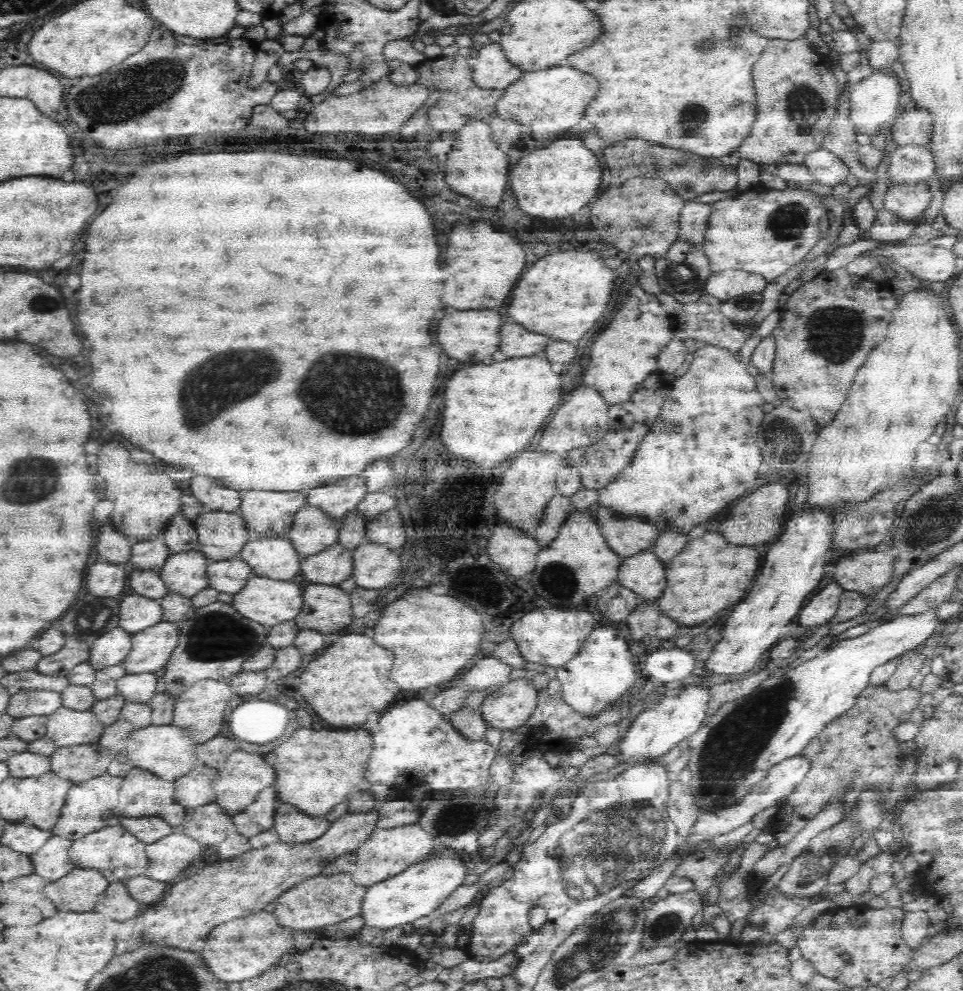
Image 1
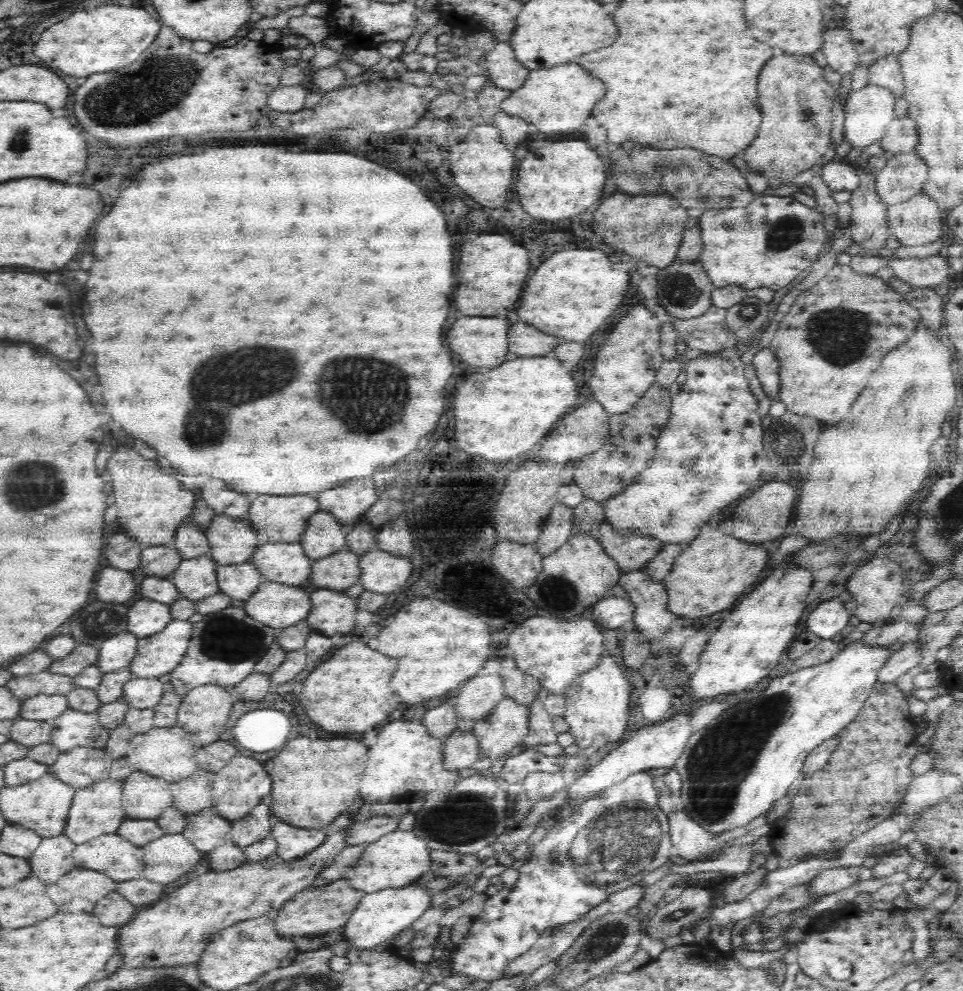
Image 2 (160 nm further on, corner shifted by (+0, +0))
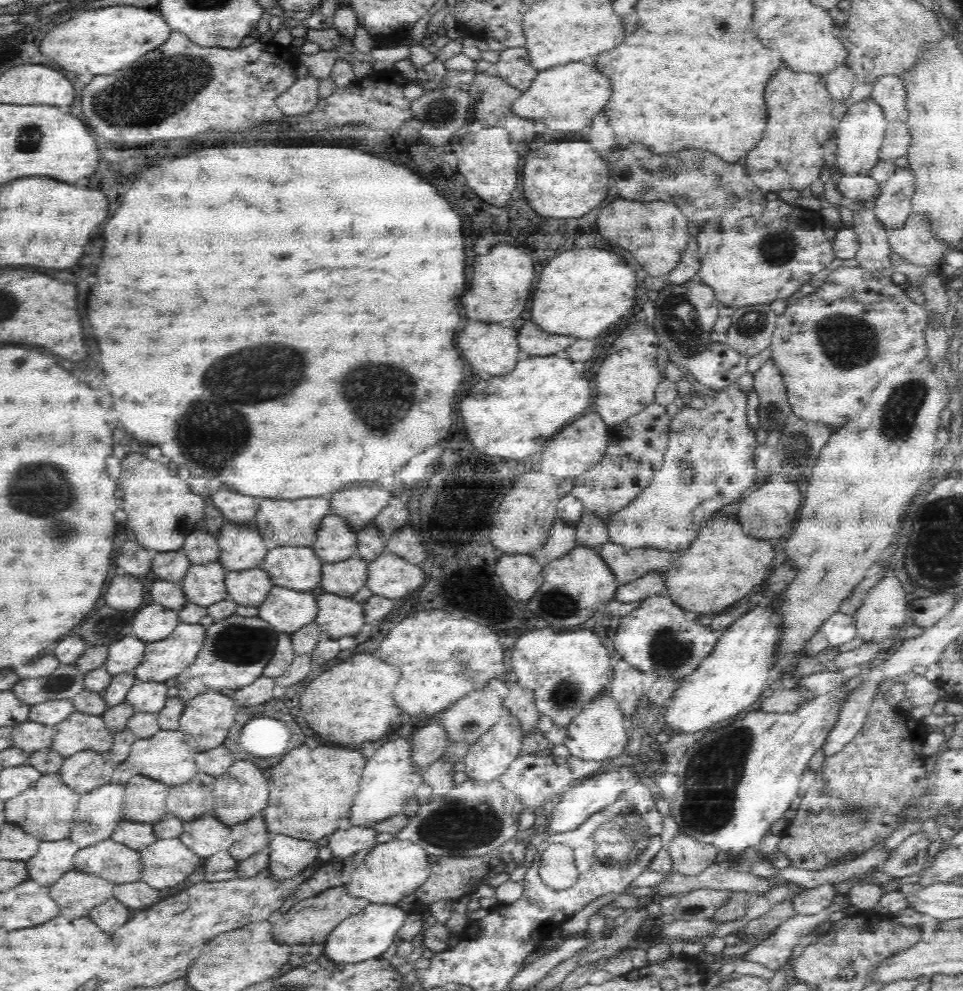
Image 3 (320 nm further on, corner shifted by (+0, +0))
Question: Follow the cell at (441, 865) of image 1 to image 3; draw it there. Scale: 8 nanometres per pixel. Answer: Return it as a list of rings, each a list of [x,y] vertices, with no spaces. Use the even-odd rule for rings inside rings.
[[[369,903],[360,912],[354,913],[353,916],[343,920],[325,940],[325,955],[330,956],[338,965],[343,966],[389,952],[389,947],[392,946],[394,938],[396,938],[396,932],[404,926],[404,922],[408,920],[408,916],[415,913],[415,909],[404,910],[397,903]]]

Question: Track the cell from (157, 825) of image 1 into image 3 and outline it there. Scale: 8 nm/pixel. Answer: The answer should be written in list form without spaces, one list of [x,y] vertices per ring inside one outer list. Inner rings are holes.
[[[123,819],[112,834],[112,840],[126,844],[128,847],[141,851],[159,840],[151,822],[136,822]]]

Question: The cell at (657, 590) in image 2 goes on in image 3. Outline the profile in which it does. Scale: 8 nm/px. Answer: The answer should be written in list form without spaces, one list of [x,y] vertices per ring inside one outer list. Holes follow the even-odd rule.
[[[659,593],[640,598],[638,601],[638,607],[621,618],[614,638],[615,649],[621,658],[625,658],[644,672],[656,669],[657,674],[661,676],[677,672],[683,678],[688,672],[696,669],[704,656],[708,656],[708,652],[712,650],[718,633],[708,629],[708,626],[703,626],[698,620],[686,620],[684,611]]]

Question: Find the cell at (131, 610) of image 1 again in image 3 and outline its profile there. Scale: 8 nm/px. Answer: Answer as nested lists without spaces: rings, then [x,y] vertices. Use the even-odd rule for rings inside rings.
[[[152,603],[136,609],[132,621],[132,633],[146,643],[162,640],[172,635],[179,622],[177,610]]]

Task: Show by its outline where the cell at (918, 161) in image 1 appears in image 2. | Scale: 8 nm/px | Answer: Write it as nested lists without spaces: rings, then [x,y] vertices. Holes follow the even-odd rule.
[[[915,150],[894,153],[875,178],[875,187],[886,205],[904,202],[920,192],[928,180],[930,167]]]

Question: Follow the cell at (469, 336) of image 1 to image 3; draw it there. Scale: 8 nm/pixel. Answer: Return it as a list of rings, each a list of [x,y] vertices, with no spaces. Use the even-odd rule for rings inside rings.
[[[468,322],[456,334],[456,346],[462,350],[470,366],[488,374],[500,374],[516,364],[516,332],[502,324]]]

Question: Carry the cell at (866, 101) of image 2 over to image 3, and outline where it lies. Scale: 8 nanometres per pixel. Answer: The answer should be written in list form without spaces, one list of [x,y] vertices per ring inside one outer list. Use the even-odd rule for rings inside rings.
[[[872,96],[860,102],[854,102],[837,126],[837,159],[834,165],[846,174],[868,174],[870,168],[879,159],[878,152],[886,136],[888,120],[884,114],[883,105]]]

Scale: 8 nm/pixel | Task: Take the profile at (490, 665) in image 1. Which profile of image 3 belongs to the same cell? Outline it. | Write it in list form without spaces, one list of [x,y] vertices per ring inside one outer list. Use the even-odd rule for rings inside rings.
[[[486,684],[454,700],[442,712],[440,721],[446,730],[449,730],[452,743],[473,744],[480,734],[484,734],[492,724],[496,724],[504,712],[506,712],[504,699]]]

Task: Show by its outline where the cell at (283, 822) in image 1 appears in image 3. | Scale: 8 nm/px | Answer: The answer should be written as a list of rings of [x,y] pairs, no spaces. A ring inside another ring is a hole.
[[[273,834],[270,839],[270,870],[276,877],[292,877],[317,860],[324,841],[306,840],[284,834]]]

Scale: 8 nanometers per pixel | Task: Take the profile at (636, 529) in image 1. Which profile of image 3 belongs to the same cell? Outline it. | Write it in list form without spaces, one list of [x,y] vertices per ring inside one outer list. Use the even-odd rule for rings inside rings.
[[[606,540],[597,547],[599,554],[610,565],[617,580],[624,584],[634,581],[644,574],[669,568],[669,550],[655,546],[616,544],[616,541]]]

